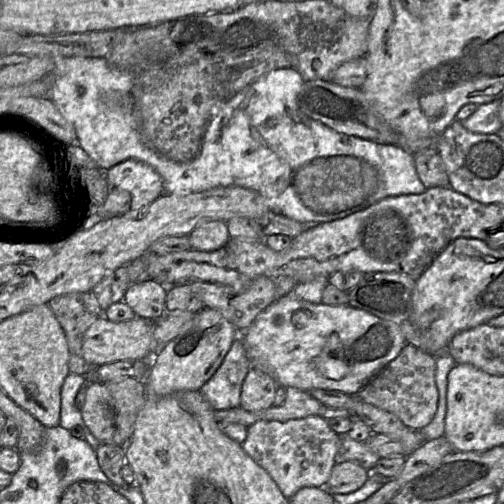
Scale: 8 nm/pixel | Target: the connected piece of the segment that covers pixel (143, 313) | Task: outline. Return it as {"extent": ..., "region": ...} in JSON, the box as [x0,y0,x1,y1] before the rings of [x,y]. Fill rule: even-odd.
{"extent":[125,279,168,320],"region":[[[147,279],[132,284],[125,292],[125,302],[137,317],[155,320],[166,312],[168,287],[155,280]]]}

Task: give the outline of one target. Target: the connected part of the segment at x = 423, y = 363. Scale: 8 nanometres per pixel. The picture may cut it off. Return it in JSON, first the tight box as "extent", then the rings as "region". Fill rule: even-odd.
{"extent":[357,344,438,430],"region":[[[406,344],[399,355],[366,383],[357,396],[368,404],[394,414],[408,428],[420,430],[431,422],[438,408],[435,372],[433,355]]]}

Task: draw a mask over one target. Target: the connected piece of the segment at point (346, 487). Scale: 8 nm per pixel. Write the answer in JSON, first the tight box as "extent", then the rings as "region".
{"extent":[325,461,371,495],"region":[[[338,461],[325,489],[331,495],[353,493],[360,489],[370,476],[371,472],[356,463]]]}

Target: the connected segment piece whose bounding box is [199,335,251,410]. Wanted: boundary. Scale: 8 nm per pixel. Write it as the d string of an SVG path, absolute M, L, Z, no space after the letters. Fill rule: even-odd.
M239 335L220 367L199 391L214 410L239 407L242 384L250 369L242 337Z

